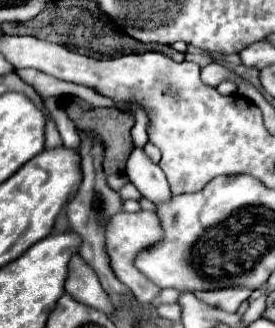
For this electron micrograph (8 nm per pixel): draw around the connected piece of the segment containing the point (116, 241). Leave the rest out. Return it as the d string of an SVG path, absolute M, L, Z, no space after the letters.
M143 210L135 212L135 214L119 212L119 214L111 216L109 222L105 224L105 252L109 256L111 270L117 276L117 280L123 282L133 292L133 296L137 296L137 300L143 304L151 302L159 294L159 288L153 286L153 282L149 282L147 278L143 278L143 274L139 274L139 270L135 270L133 260L135 260L135 254L139 254L139 250L153 246L153 242L157 242L157 238L161 234L163 232L161 232L155 212L143 212Z

